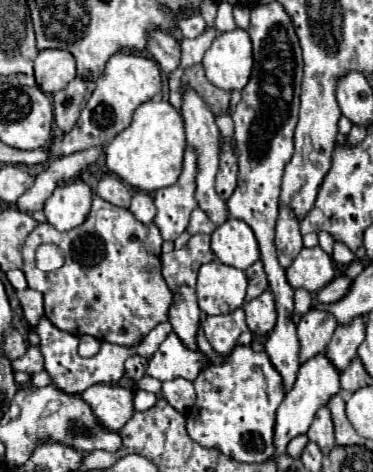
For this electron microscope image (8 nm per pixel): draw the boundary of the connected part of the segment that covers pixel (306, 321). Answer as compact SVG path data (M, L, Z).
M311 308L297 326L297 336L301 342L301 362L323 352L337 328L337 320L331 312Z

